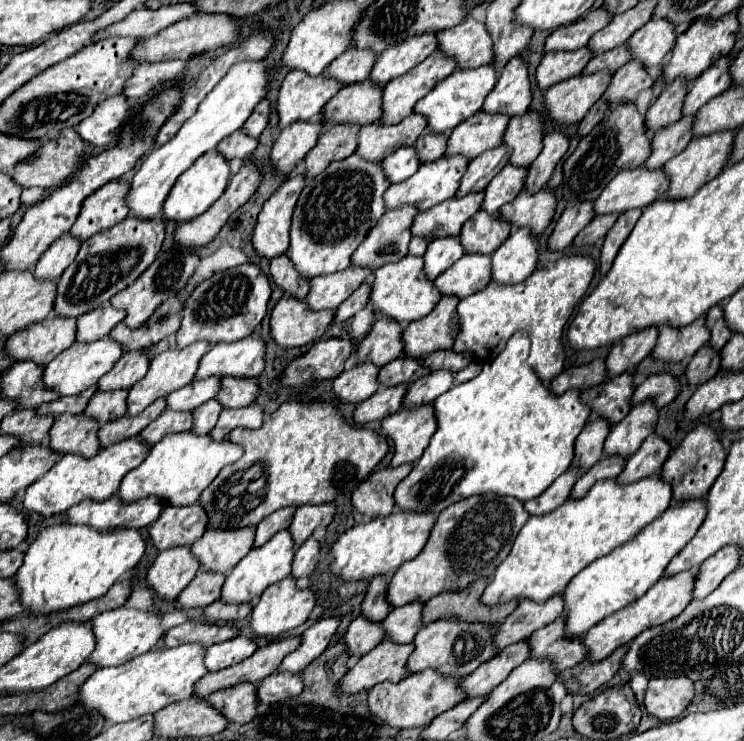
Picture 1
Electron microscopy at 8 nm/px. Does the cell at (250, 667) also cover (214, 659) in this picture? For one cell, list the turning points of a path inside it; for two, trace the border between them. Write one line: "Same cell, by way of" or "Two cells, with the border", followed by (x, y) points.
Two cells, with the border (210, 671), (216, 672), (229, 668), (229, 666), (234, 666), (245, 660), (245, 658), (250, 658), (258, 648)

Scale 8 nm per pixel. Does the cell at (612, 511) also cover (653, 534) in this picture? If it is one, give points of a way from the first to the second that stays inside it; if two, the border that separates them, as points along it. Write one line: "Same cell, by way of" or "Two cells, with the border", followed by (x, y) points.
Two cells, with the border (619, 547), (627, 543), (627, 540), (634, 539), (644, 527), (647, 527), (647, 524), (653, 523), (655, 518), (662, 516), (663, 512), (667, 510)

